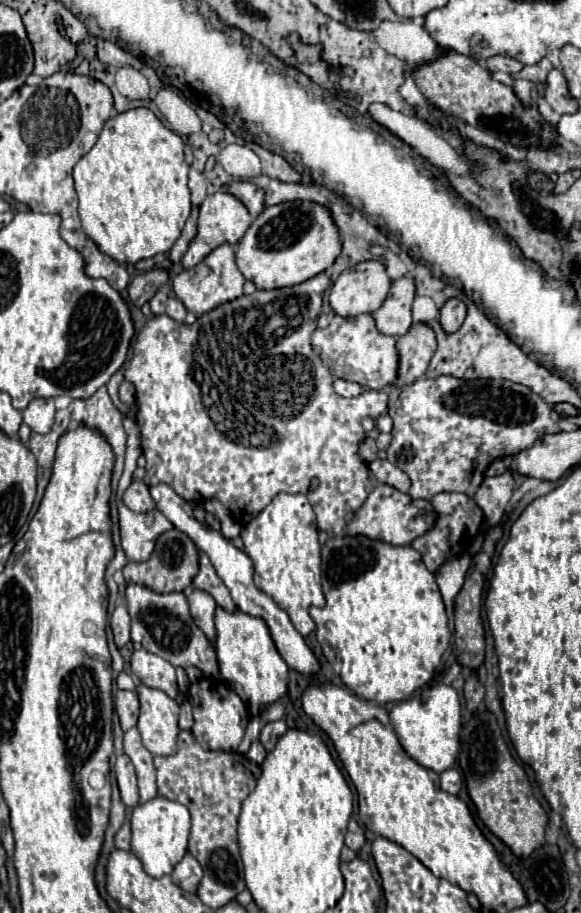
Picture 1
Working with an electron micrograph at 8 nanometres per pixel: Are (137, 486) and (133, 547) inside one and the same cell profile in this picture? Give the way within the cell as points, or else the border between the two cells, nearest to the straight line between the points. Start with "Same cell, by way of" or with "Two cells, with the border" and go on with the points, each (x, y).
Two cells, with the border (123, 503), (128, 509), (138, 513), (145, 513), (155, 508)

